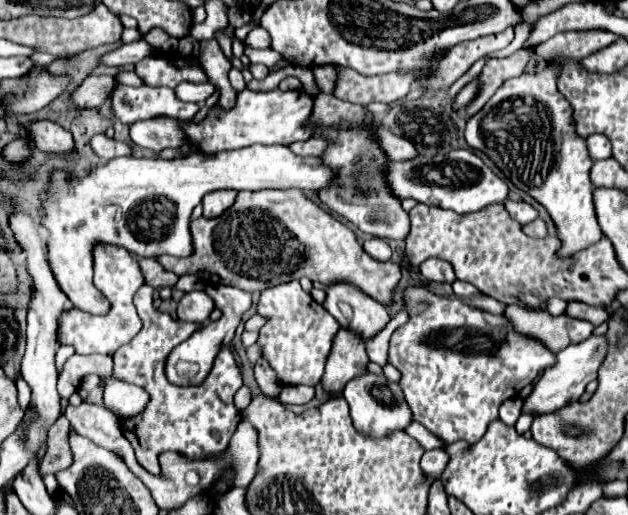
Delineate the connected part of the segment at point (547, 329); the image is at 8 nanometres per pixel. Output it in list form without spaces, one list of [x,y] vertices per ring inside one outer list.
[[[507,306],[503,314],[517,332],[523,336],[533,336],[535,340],[543,340],[543,344],[557,354],[569,344],[579,344],[587,340],[593,332],[593,324],[585,320],[563,316],[551,316],[545,310],[527,310],[521,306]]]

